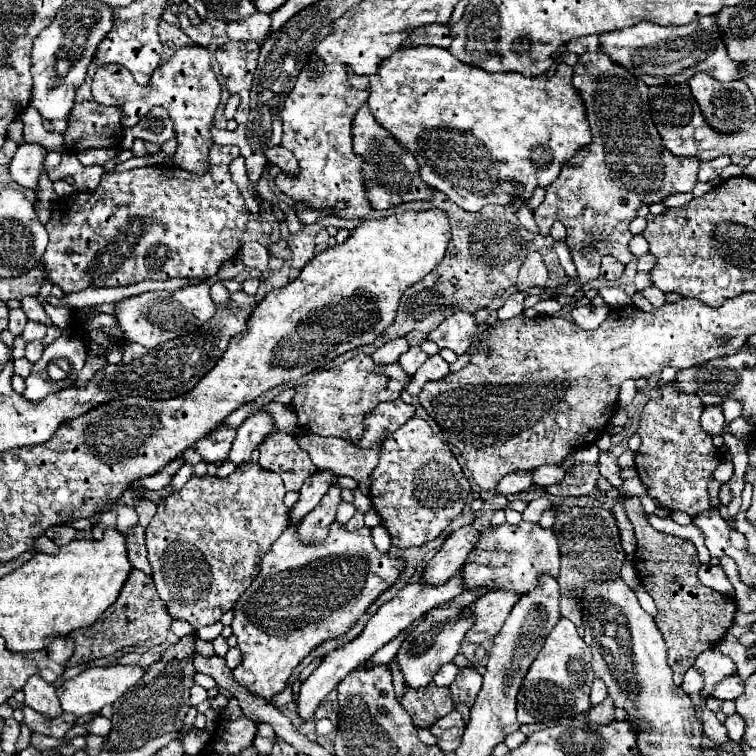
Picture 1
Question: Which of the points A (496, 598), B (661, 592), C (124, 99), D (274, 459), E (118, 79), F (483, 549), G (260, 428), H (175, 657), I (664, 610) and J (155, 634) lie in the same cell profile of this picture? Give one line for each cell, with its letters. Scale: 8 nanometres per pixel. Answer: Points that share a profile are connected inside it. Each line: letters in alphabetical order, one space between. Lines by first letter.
A
B I
C E
D
F
G
H
J

